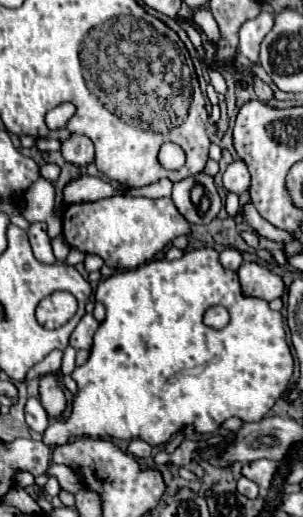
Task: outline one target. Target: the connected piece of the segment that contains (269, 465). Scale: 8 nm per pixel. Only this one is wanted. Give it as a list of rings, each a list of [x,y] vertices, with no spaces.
[[[254,460],[254,462],[244,464],[242,474],[244,474],[246,478],[254,480],[254,482],[260,486],[260,490],[264,492],[264,490],[270,488],[272,478],[274,478],[274,474],[276,474],[276,468],[278,468],[278,464],[272,462],[272,460]]]

